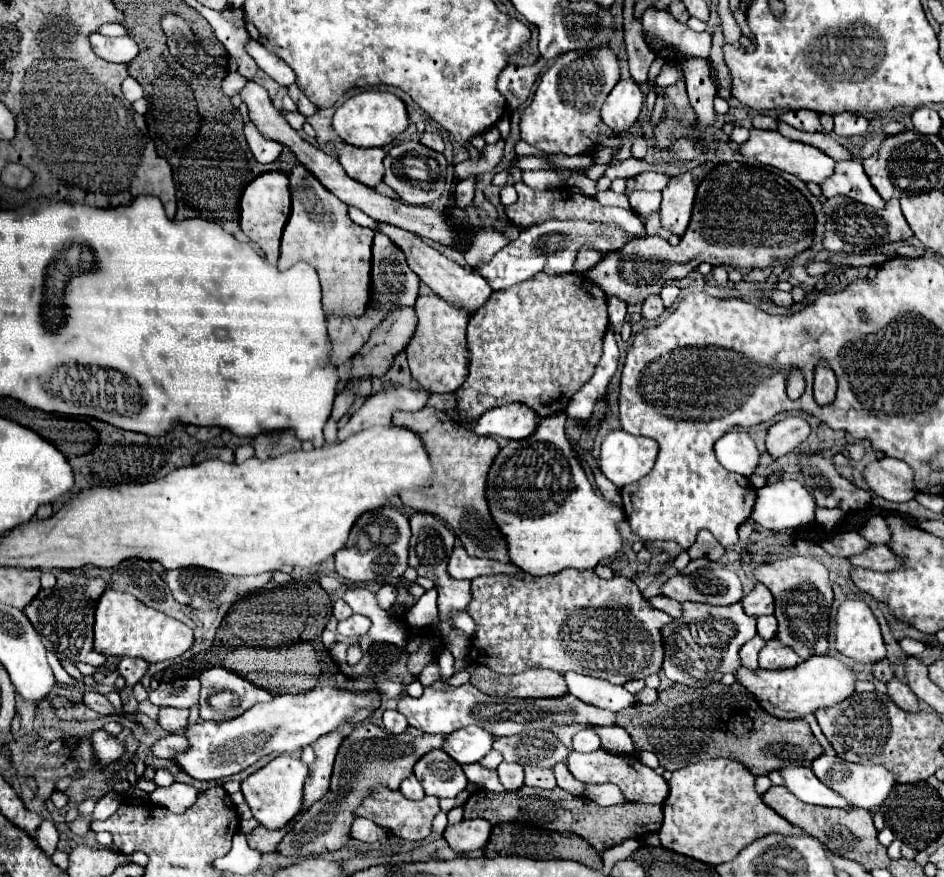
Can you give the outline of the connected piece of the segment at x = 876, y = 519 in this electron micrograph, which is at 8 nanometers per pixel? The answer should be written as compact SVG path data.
M873 515L873 517L859 529L859 533L861 533L865 539L869 539L871 543L887 543L887 541L891 539L891 531L889 531L885 519L879 517L879 515Z

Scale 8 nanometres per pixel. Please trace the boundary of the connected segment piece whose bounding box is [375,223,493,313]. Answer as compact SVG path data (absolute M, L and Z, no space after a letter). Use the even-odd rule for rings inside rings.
M377 223L375 229L379 229L379 233L387 235L391 241L395 241L395 245L399 245L399 249L405 253L405 259L407 259L407 265L411 267L411 271L417 273L419 279L421 279L425 285L429 285L429 287L431 287L439 297L443 297L445 301L451 301L451 303L455 303L457 307L463 307L465 311L475 313L475 311L489 299L489 295L493 293L491 287L487 285L487 281L485 281L479 273L461 269L455 261L443 257L439 251L435 251L433 247L429 247L421 237L417 237L417 235L413 235L413 233L409 233L409 231L403 231L403 229L399 229L399 227L391 227L391 225L387 225L387 223Z

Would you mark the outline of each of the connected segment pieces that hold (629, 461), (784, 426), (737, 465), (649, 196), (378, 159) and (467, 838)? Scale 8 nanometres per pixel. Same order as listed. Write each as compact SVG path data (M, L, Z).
M623 429L609 431L601 445L601 473L625 487L645 477L655 463L657 443L649 437L637 437Z
M787 417L775 425L769 427L765 437L767 453L773 459L779 459L787 455L789 451L797 449L807 437L809 437L809 423L801 417Z
M729 431L715 443L719 463L733 473L749 477L759 463L759 451L753 439L743 431Z
M637 191L637 193L631 193L629 195L629 203L631 203L631 209L643 217L647 217L649 213L655 213L659 211L659 205L661 205L661 193L659 191Z
M339 145L339 163L355 181L377 187L383 181L383 149L359 149L351 145Z
M469 819L459 821L455 825L447 825L443 837L455 851L475 851L483 849L491 835L491 825L485 819Z

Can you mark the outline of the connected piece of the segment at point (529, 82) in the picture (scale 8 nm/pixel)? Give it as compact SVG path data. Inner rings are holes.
M540 57L534 65L519 67L519 65L507 65L497 79L497 89L505 97L509 109L517 109L523 105L531 93L531 87L537 79L537 75L547 66L547 61Z

